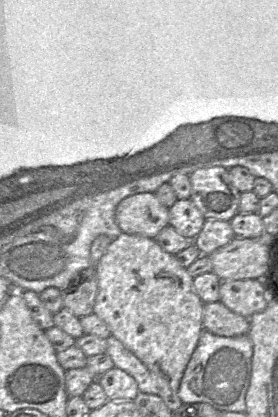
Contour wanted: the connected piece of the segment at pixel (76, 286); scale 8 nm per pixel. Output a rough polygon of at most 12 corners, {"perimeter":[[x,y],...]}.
{"perimeter":[[94,265],[63,291],[63,305],[78,318],[90,315],[97,295]]}

